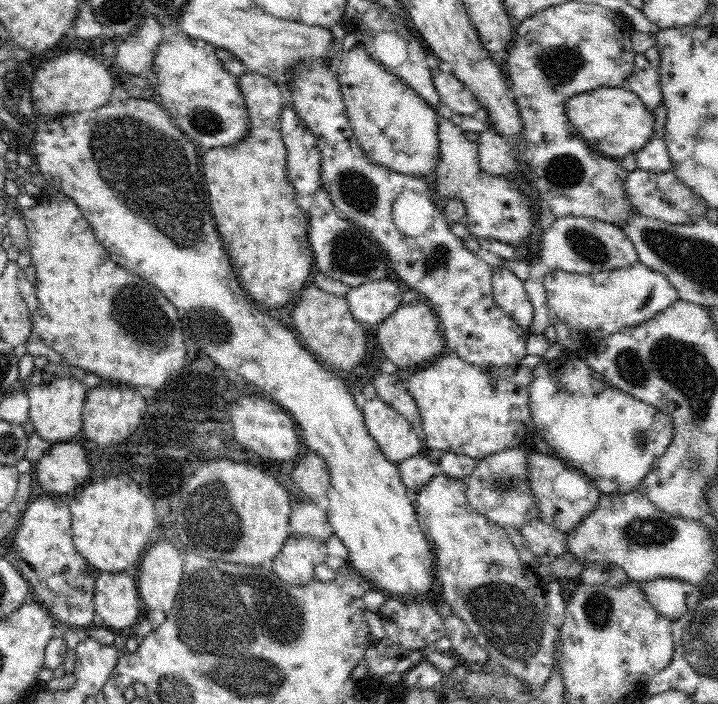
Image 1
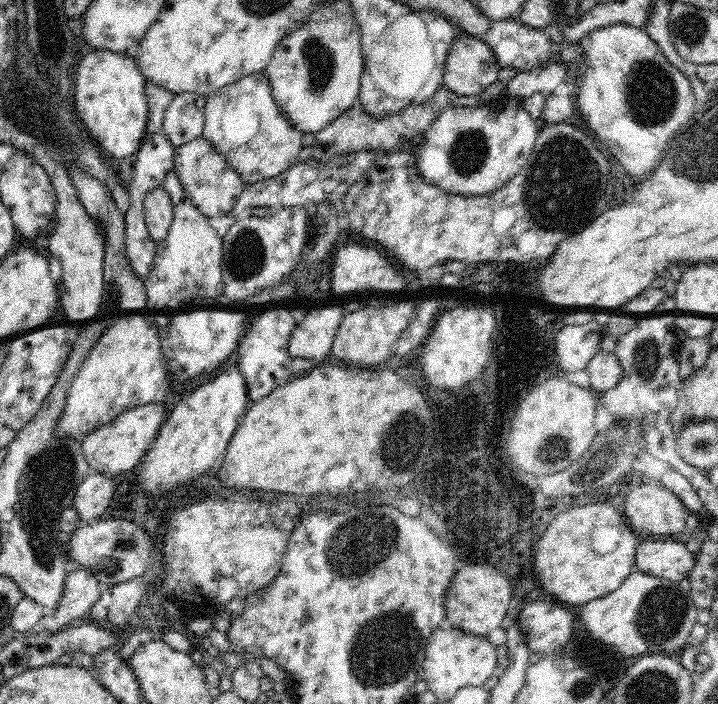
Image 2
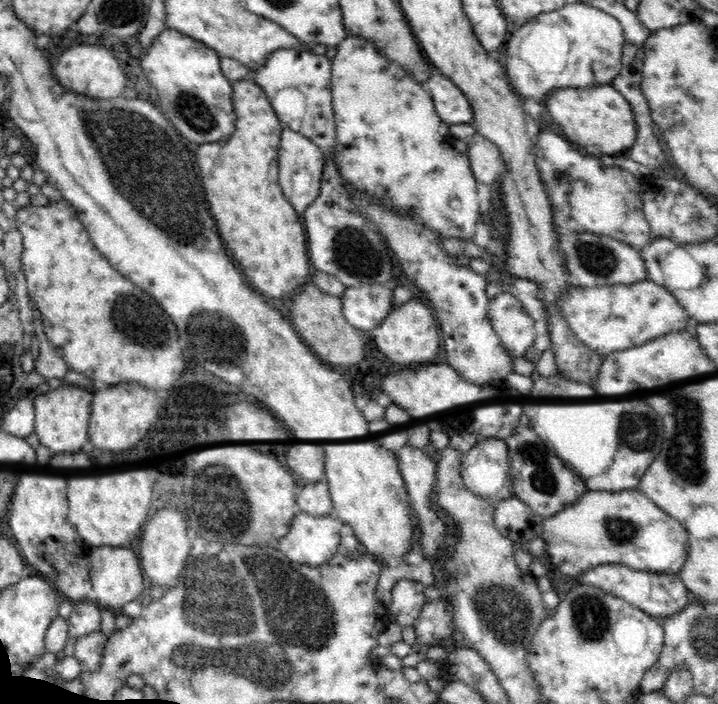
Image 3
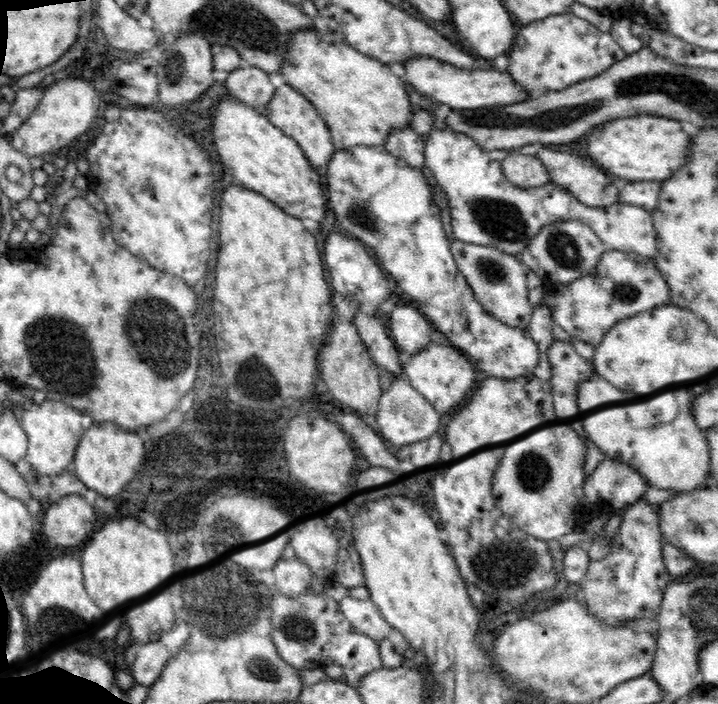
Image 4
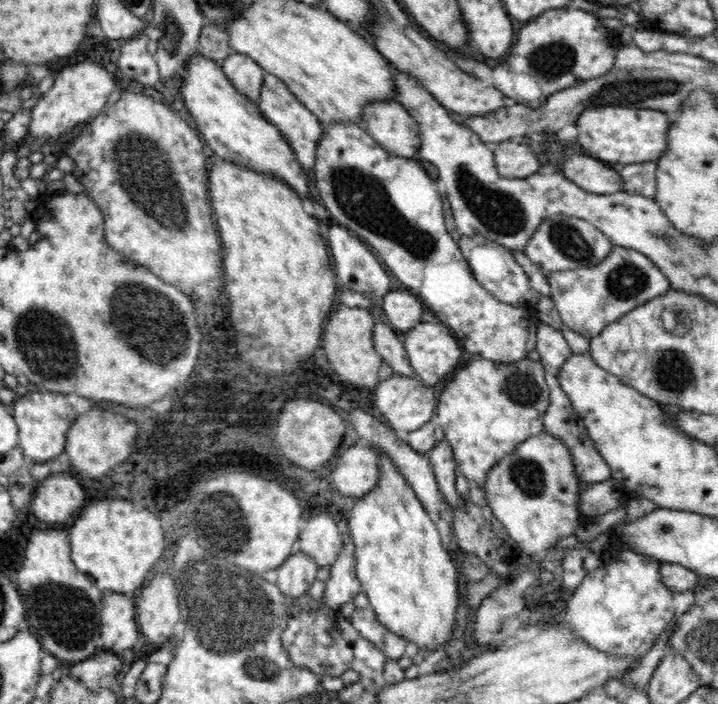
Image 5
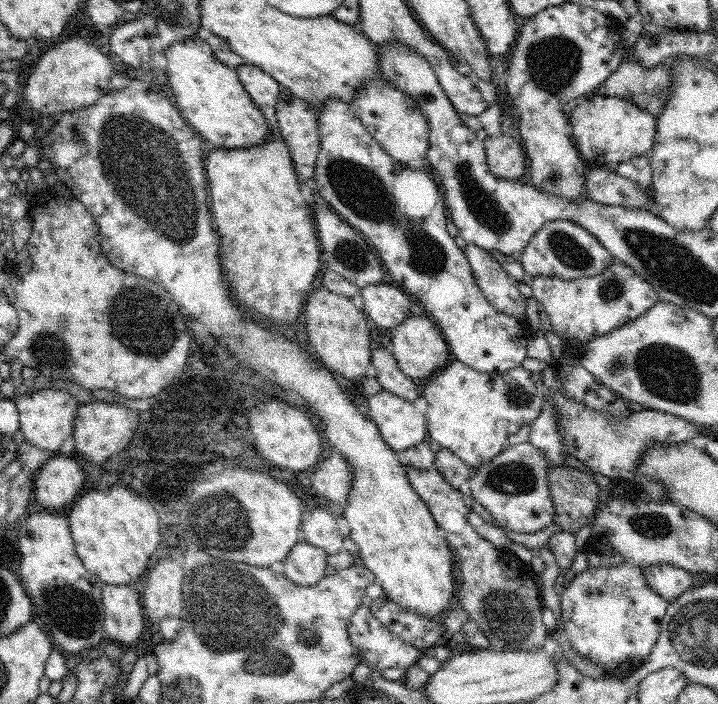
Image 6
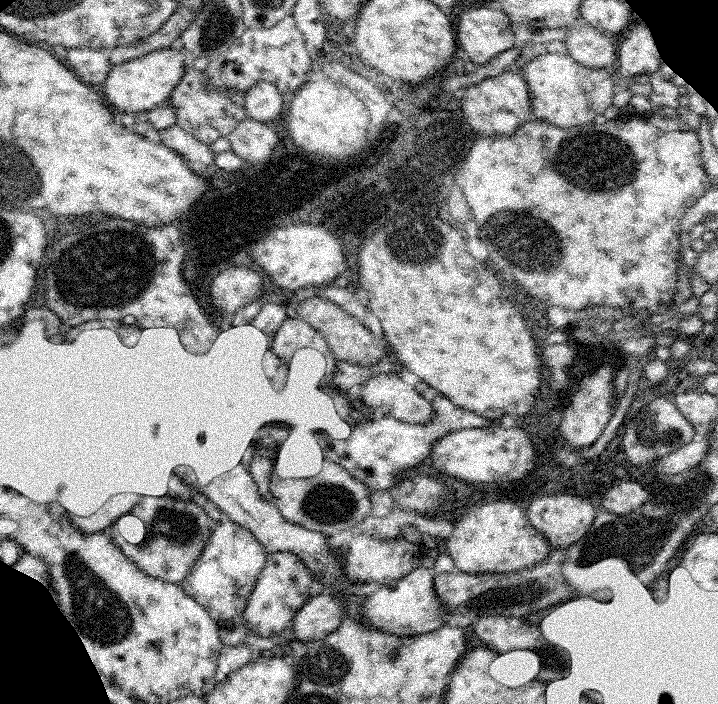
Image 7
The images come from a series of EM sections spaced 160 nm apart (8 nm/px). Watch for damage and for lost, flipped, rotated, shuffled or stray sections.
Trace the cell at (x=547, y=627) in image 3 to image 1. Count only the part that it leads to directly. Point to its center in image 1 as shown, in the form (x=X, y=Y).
(x=614, y=642)

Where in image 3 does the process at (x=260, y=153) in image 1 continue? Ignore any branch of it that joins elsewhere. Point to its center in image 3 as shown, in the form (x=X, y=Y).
(x=262, y=230)

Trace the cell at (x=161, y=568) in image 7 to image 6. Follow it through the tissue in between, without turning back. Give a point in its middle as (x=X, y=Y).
(x=667, y=362)

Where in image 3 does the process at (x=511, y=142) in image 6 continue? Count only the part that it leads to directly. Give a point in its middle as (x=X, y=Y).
(x=486, y=163)

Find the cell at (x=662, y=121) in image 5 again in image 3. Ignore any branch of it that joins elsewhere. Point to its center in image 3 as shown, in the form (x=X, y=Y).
(x=598, y=120)

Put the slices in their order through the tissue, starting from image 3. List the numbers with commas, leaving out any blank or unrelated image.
3, 1, 6, 5, 4, 2, 7

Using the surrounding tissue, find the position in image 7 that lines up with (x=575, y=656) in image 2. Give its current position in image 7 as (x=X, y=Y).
(x=498, y=0)

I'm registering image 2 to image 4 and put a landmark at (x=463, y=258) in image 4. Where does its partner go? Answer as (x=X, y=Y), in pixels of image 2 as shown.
(x=240, y=279)

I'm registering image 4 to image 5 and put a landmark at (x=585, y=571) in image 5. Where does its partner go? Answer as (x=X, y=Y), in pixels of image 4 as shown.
(x=580, y=563)

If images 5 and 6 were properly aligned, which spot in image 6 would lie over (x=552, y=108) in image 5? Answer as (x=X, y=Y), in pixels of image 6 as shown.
(x=552, y=106)

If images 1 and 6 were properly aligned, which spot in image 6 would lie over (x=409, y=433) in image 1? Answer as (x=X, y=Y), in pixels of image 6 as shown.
(x=412, y=431)

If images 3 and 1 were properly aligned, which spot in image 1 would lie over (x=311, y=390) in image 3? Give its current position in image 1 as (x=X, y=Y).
(x=306, y=381)

